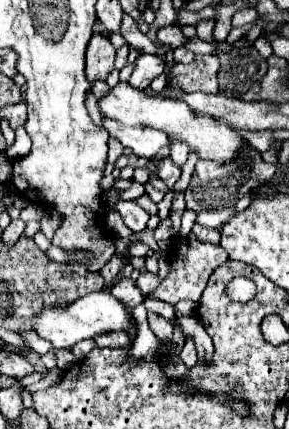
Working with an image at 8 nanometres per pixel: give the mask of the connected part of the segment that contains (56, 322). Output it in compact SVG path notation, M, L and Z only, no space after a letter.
M108 289L98 291L98 293L90 293L86 297L80 297L64 309L46 307L42 311L42 315L38 319L34 319L32 329L42 339L48 339L56 349L70 349L72 345L76 345L82 339L90 339L90 337L96 337L96 335L112 333L112 331L124 331L130 337L138 335L136 319L130 315L128 307L120 299L116 299Z

